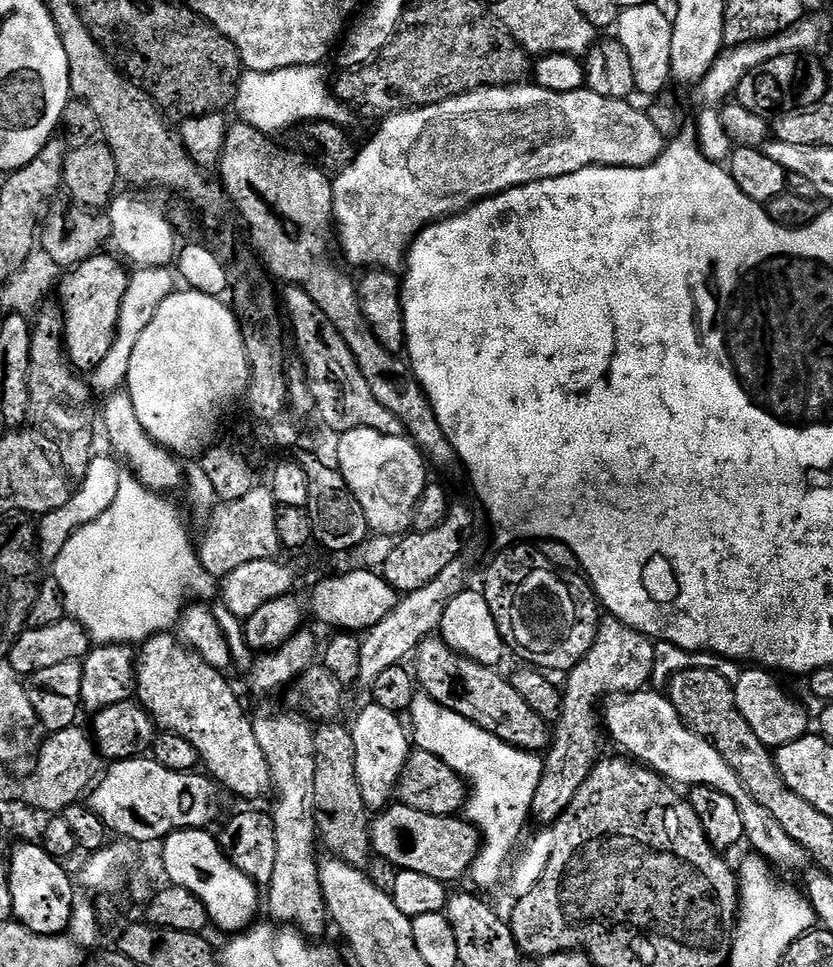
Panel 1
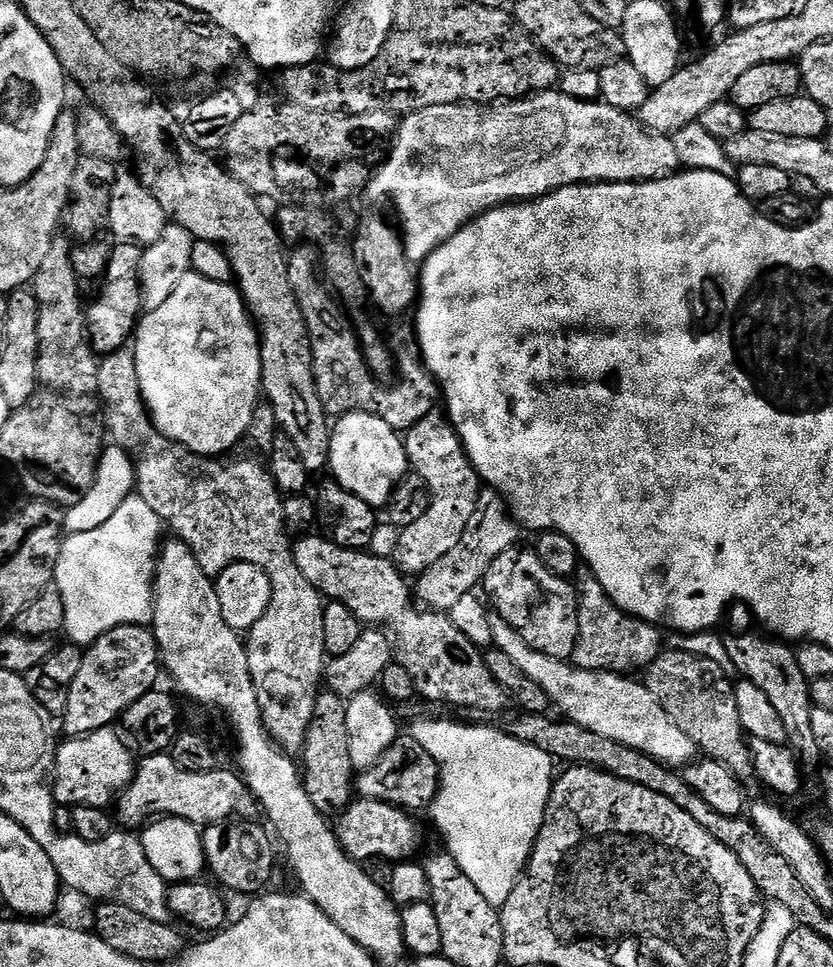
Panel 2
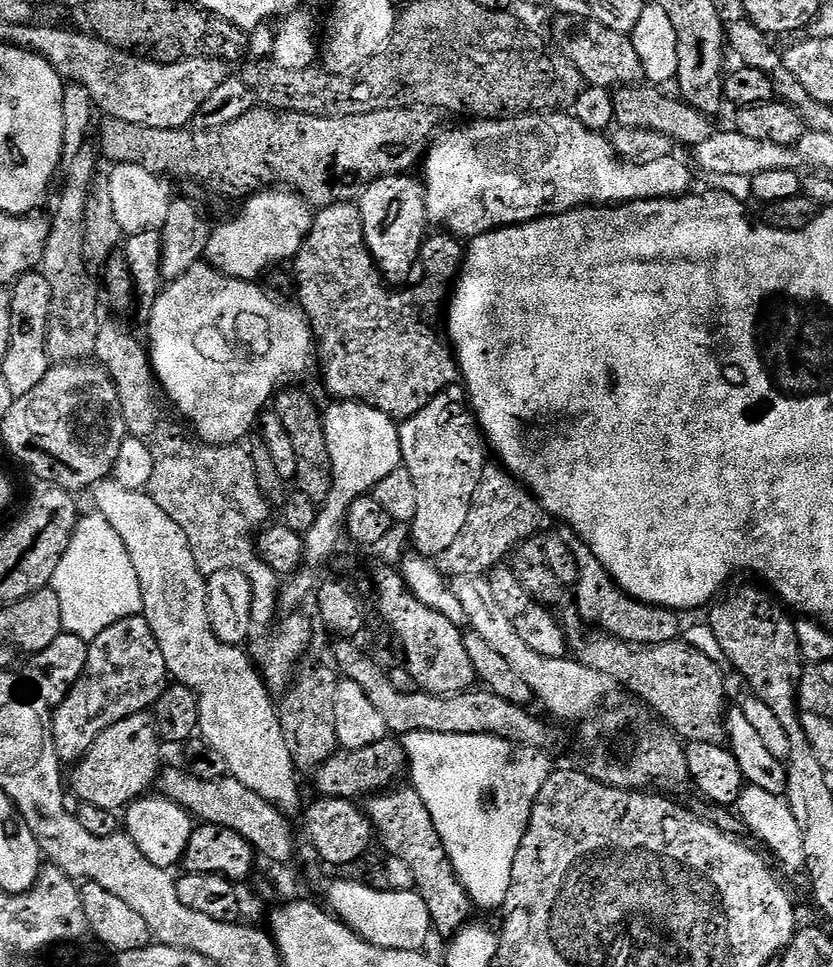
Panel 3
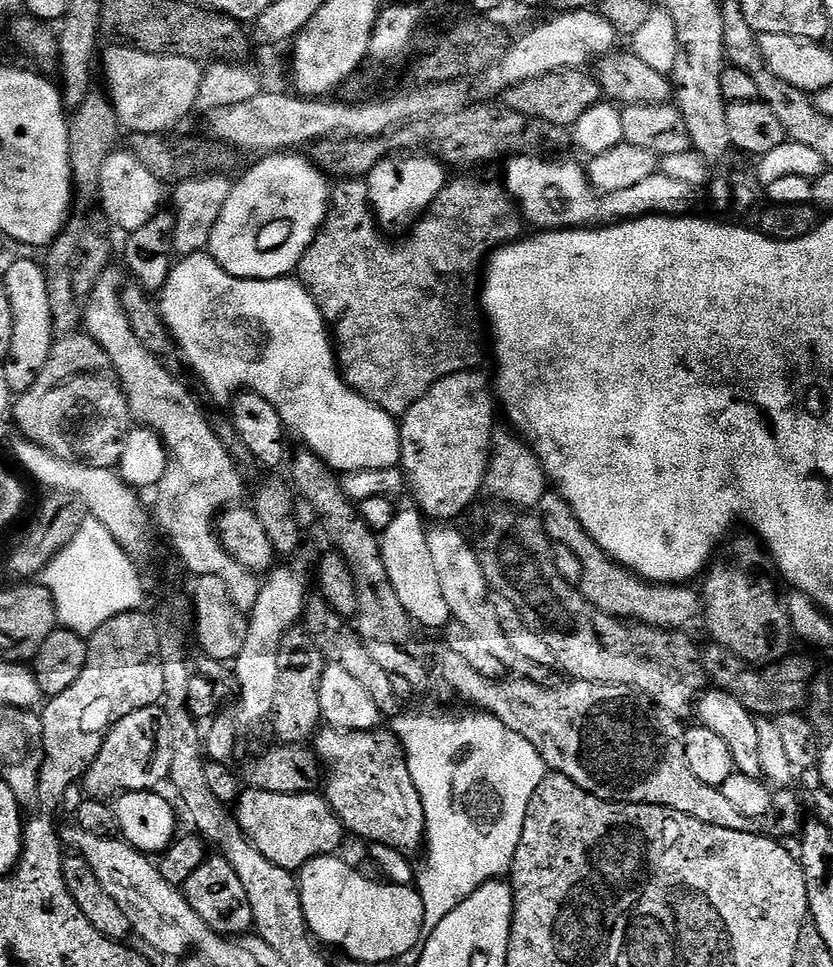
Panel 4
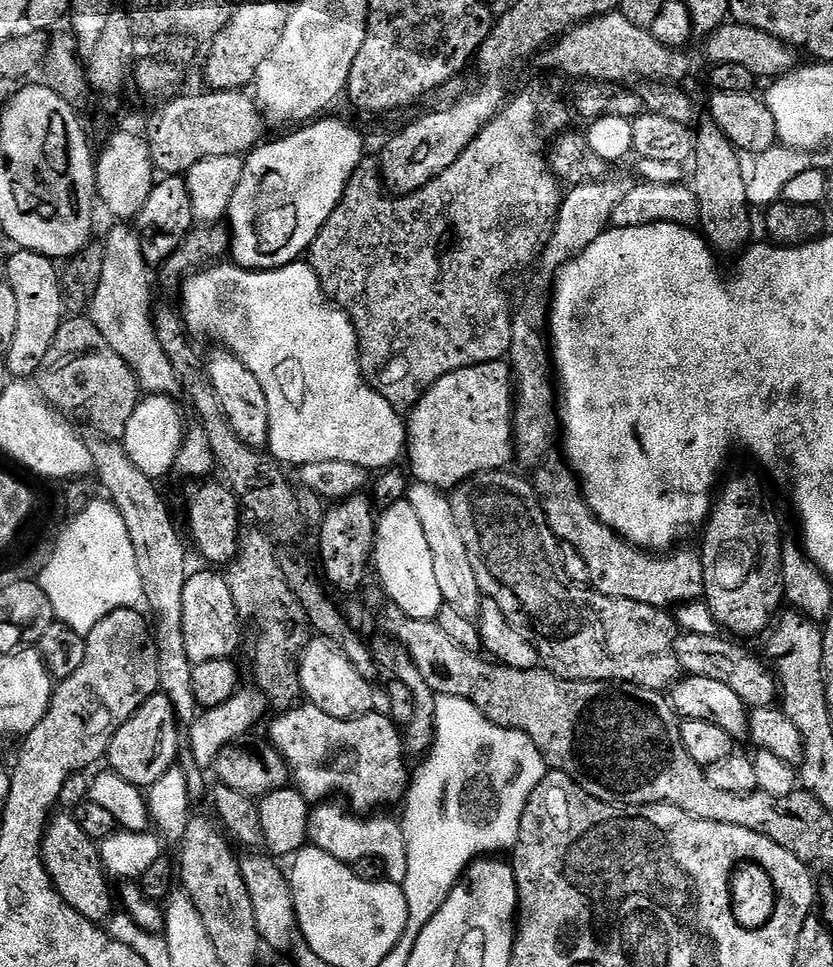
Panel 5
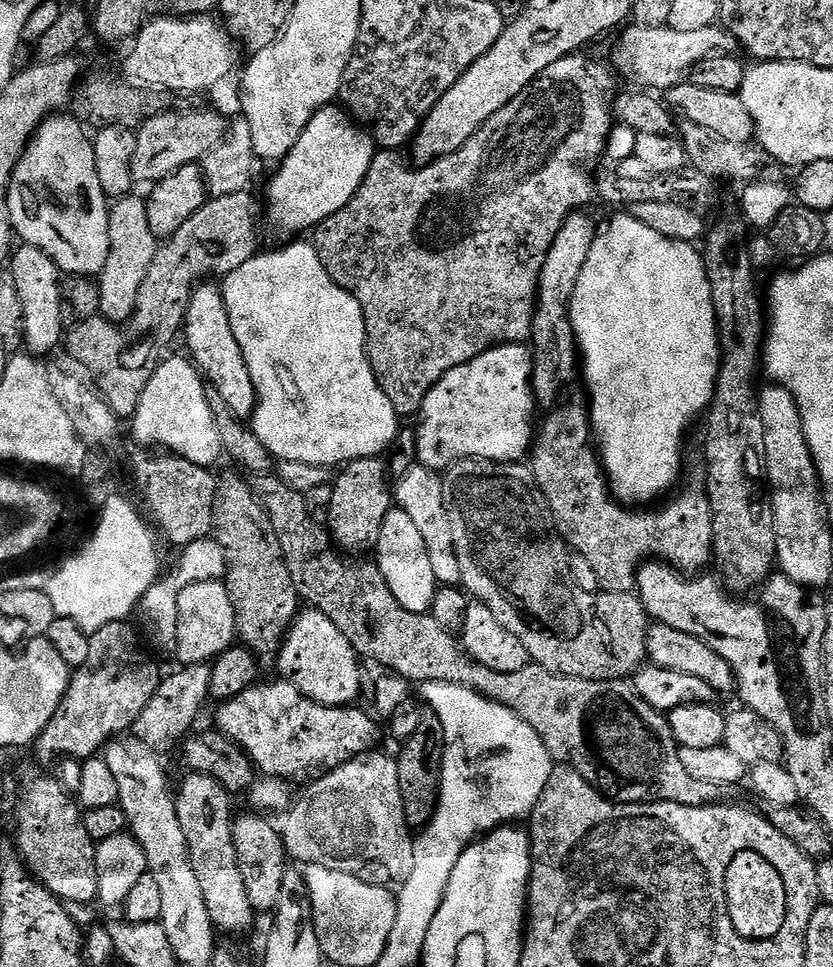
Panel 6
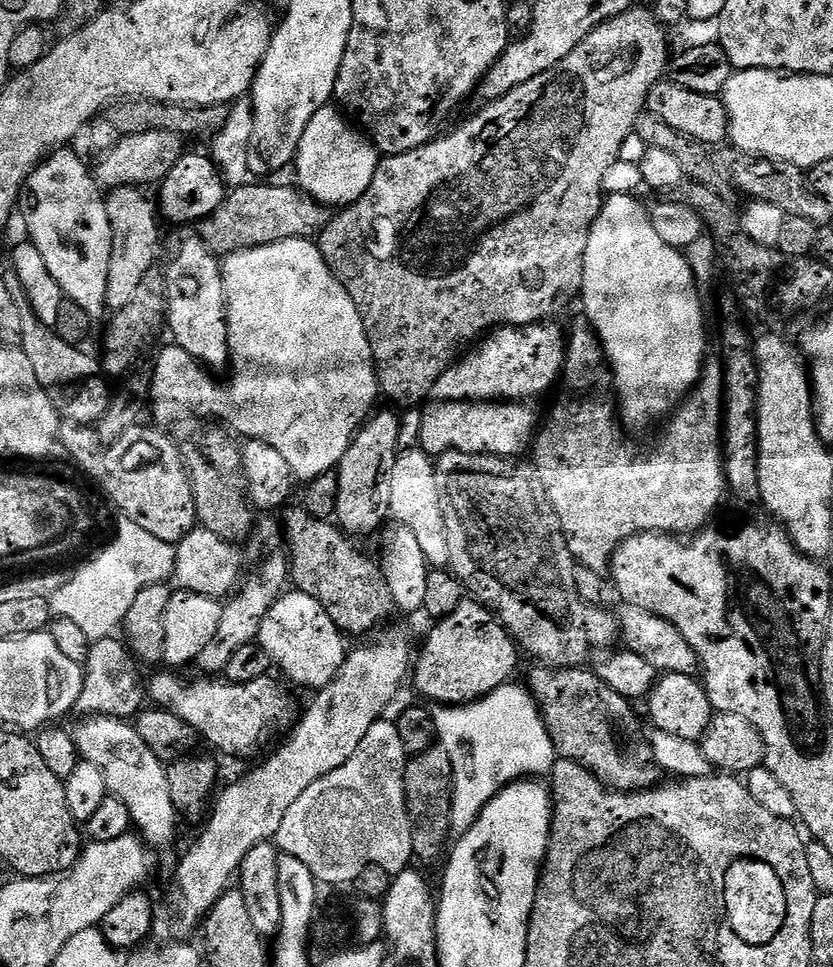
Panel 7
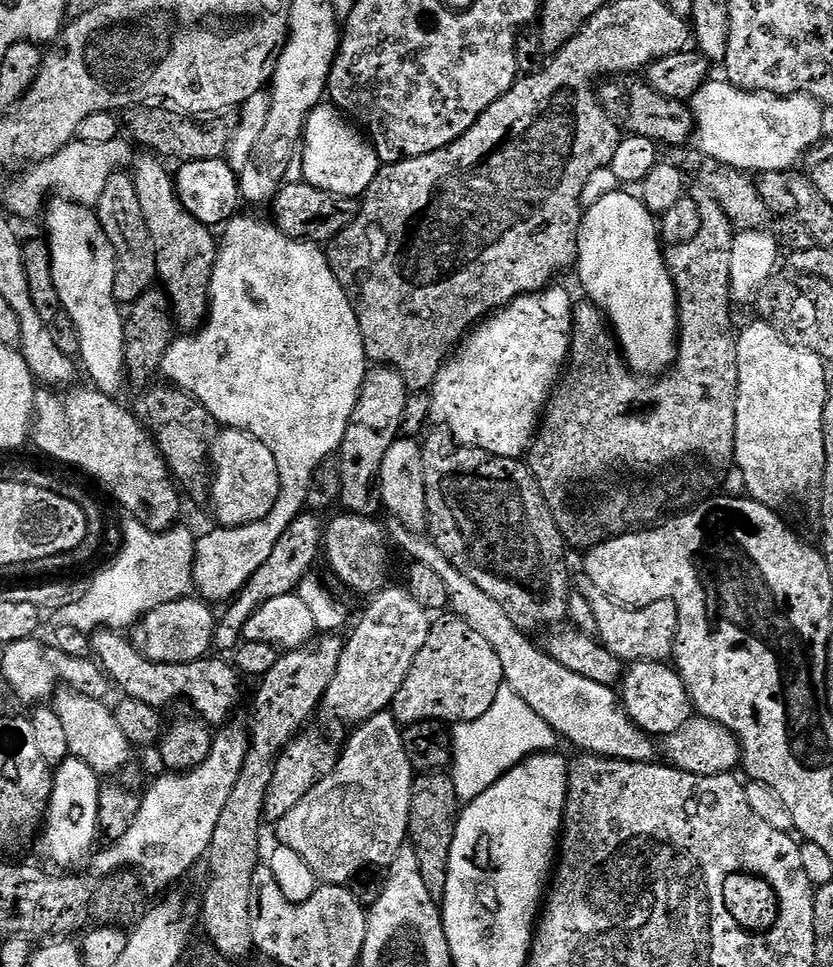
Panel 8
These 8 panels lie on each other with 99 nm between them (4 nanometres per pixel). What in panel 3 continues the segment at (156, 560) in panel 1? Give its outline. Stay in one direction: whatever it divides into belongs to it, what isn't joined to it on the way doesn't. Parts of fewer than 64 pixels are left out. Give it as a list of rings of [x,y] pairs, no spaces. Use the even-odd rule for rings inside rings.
[[[84,522],[77,523],[70,546],[62,562],[58,562],[58,570],[50,585],[54,594],[58,594],[58,603],[62,606],[64,631],[72,632],[78,638],[89,642],[98,634],[102,634],[102,630],[114,626],[114,622],[122,622],[122,618],[141,615],[144,610],[138,574],[134,574],[134,562],[130,562],[130,554],[122,538],[118,538],[118,534],[108,524],[101,523],[99,527],[87,528]]]

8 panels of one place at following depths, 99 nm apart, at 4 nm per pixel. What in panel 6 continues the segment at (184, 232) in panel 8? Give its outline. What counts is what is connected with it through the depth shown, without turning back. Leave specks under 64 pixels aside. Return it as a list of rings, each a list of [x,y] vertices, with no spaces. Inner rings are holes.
[[[204,282],[193,291],[188,302],[188,312],[182,321],[182,336],[183,332],[184,344],[189,352],[187,355],[191,363],[202,373],[211,391],[212,388],[216,391],[217,398],[229,408],[225,409],[235,419],[247,421],[256,411],[256,387],[250,378],[246,358],[234,338],[234,330],[224,309],[224,298],[217,285],[215,288],[212,282]]]

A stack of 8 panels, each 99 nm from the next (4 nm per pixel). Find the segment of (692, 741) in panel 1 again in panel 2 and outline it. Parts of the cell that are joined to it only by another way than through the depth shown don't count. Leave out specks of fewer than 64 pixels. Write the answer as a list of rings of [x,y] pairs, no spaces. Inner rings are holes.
[[[495,614],[490,615],[490,630],[494,647],[502,650],[502,654],[506,654],[506,658],[510,658],[510,662],[514,662],[514,666],[530,678],[530,682],[538,682],[538,686],[546,690],[549,701],[555,707],[557,704],[564,711],[561,713],[578,726],[653,756],[661,764],[687,766],[697,759],[696,744],[678,730],[678,722],[674,722],[674,718],[658,706],[658,698],[654,698],[654,694],[650,694],[648,687],[639,679],[619,672],[582,670],[571,662],[550,658],[550,654],[542,654],[530,647],[510,626],[510,622]]]

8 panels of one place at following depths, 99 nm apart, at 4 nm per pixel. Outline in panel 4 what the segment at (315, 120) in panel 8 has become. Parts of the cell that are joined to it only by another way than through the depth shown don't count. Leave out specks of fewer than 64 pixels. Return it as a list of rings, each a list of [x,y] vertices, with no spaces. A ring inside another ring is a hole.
[[[288,150],[281,151],[279,154],[265,155],[263,158],[257,159],[260,161],[240,181],[237,179],[233,183],[230,190],[230,198],[226,198],[226,206],[222,206],[222,214],[210,234],[207,251],[216,259],[218,266],[222,266],[222,270],[226,270],[234,278],[239,280],[282,280],[291,277],[299,269],[300,260],[306,254],[310,242],[316,236],[316,233],[320,231],[324,215],[328,212],[330,203],[330,180],[307,155],[304,155],[305,157],[300,155],[304,154],[293,154]]]

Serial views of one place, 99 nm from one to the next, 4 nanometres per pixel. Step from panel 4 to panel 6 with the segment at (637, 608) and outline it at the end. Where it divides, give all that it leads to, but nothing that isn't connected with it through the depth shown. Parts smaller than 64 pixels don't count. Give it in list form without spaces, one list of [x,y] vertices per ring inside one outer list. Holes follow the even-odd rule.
[[[583,395],[580,396],[572,396],[569,400],[561,399],[545,415],[548,417],[541,428],[539,425],[530,449],[532,477],[547,505],[555,531],[573,553],[582,555],[590,562],[601,589],[606,592],[632,592],[636,586],[636,574],[645,562],[663,562],[680,574],[696,574],[707,569],[704,567],[709,567],[710,564],[714,534],[707,491],[700,489],[699,492],[696,488],[688,488],[685,492],[677,491],[667,501],[669,504],[665,508],[633,510],[631,507],[621,506],[609,489],[604,466],[594,447],[589,401]]]

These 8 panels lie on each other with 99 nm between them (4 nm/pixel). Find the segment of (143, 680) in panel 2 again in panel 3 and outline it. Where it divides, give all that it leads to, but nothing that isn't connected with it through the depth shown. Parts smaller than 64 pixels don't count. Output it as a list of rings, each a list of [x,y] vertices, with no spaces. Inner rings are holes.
[[[141,614],[122,618],[122,622],[114,622],[102,634],[98,634],[90,641],[88,657],[86,658],[86,670],[74,682],[70,694],[61,704],[55,705],[52,712],[52,737],[54,738],[54,750],[58,750],[58,758],[65,765],[75,765],[94,746],[98,734],[102,734],[114,722],[122,722],[122,718],[130,718],[139,712],[148,712],[158,702],[158,698],[170,683],[166,658],[162,658],[162,649],[158,646],[158,638],[154,638],[154,630],[146,622]]]

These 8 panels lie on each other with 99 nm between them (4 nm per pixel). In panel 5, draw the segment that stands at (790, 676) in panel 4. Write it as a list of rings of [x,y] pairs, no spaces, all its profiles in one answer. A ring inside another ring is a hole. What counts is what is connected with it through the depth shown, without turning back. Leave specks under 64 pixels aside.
[[[689,632],[677,635],[676,657],[687,675],[715,678],[717,682],[723,682],[725,686],[730,686],[730,690],[734,690],[734,694],[738,694],[738,698],[742,698],[742,702],[747,704],[749,709],[773,707],[778,700],[775,671],[759,655],[756,657],[754,653],[747,652],[740,644],[743,643],[720,634],[707,636]]]

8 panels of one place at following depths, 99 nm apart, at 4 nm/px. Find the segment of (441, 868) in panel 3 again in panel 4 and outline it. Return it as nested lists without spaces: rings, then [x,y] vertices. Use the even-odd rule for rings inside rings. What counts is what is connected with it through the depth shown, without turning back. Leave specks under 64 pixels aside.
[[[381,726],[374,729],[372,732],[347,732],[346,730],[338,730],[337,728],[321,727],[314,737],[314,751],[321,761],[326,765],[326,783],[323,785],[322,792],[326,797],[328,805],[334,810],[334,814],[339,820],[344,823],[345,829],[349,833],[352,832],[356,836],[361,836],[362,839],[368,840],[369,845],[381,844],[382,846],[390,846],[394,850],[405,854],[413,854],[425,847],[426,837],[426,816],[422,810],[422,798],[418,794],[418,786],[414,786],[414,778],[410,778],[410,770],[408,763],[404,757],[404,747],[401,746],[400,740],[387,727]]]

